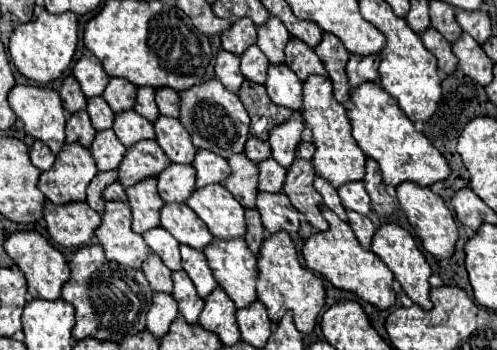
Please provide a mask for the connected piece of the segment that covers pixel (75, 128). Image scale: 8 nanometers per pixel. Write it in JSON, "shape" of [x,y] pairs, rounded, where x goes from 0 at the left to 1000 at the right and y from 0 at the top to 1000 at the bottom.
{"shape":[[[155,317],[143,323],[135,340],[135,409],[163,409],[167,420],[179,420],[187,391],[191,391],[191,369],[179,346],[175,317]]]}

